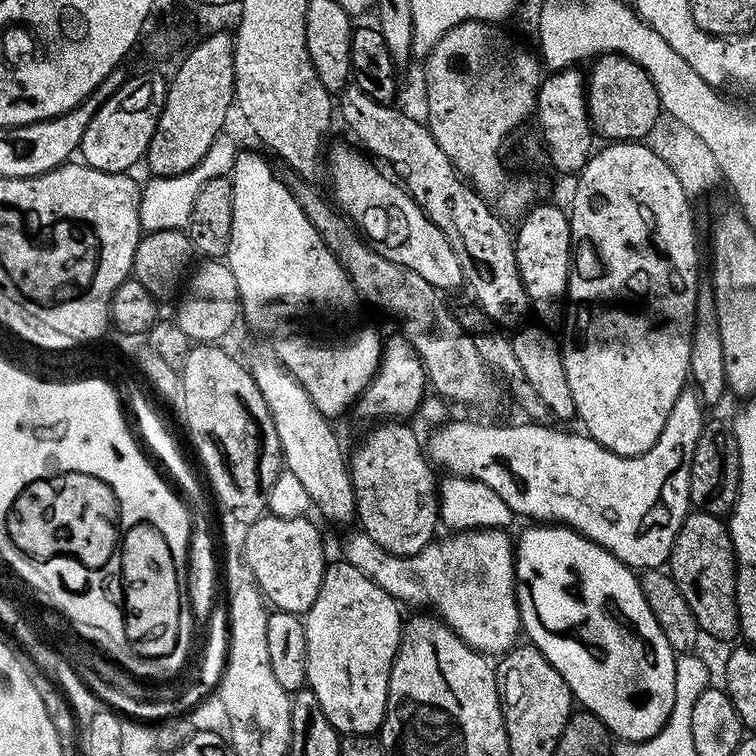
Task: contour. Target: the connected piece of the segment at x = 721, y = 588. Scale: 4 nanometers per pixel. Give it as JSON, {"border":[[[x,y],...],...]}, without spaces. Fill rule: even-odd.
{"border":[[[695,510],[688,514],[675,538],[668,572],[689,603],[703,635],[720,642],[728,642],[741,635],[736,555],[727,523],[721,517]]]}

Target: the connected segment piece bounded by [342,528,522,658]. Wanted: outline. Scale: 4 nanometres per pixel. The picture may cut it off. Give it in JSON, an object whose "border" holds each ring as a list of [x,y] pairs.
{"border":[[[482,528],[475,532],[452,532],[448,534],[445,540],[441,538],[433,539],[432,543],[427,544],[418,554],[413,556],[389,556],[386,550],[382,550],[382,546],[378,546],[378,542],[374,542],[374,538],[370,538],[370,534],[366,534],[362,530],[355,530],[344,540],[344,556],[343,563],[352,564],[354,570],[362,570],[362,574],[366,574],[366,578],[370,578],[370,582],[374,582],[378,586],[382,586],[382,590],[386,590],[386,594],[390,594],[401,605],[421,604],[421,609],[431,610],[435,615],[439,616],[450,630],[454,630],[454,634],[458,634],[458,638],[462,638],[462,642],[466,642],[474,649],[475,652],[483,652],[489,658],[500,658],[505,653],[511,651],[518,644],[522,636],[520,626],[520,607],[516,605],[516,570],[514,567],[514,540],[508,537],[507,531],[499,528]]]}

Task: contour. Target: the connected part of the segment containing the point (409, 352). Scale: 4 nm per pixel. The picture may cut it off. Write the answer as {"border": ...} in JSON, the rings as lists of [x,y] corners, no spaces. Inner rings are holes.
{"border":[[[402,334],[395,335],[383,341],[378,370],[354,405],[354,412],[362,419],[372,420],[368,422],[396,422],[414,415],[424,400],[424,388],[426,392],[429,387],[428,375],[414,346]]]}

